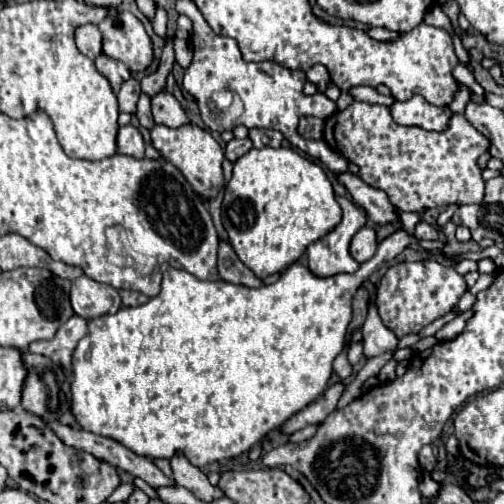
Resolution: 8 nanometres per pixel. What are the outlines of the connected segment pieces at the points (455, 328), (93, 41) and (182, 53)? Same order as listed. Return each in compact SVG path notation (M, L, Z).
M472 309L463 312L460 316L456 317L455 319L447 323L442 329L440 329L435 334L435 337L437 338L437 340L453 339L464 330L468 319L472 315Z
M85 24L85 26L77 28L75 42L77 42L77 48L91 60L95 60L103 52L103 48L101 48L101 32L93 24Z
M175 38L175 62L181 66L181 68L187 68L191 64L191 46L187 40L181 40L181 38Z

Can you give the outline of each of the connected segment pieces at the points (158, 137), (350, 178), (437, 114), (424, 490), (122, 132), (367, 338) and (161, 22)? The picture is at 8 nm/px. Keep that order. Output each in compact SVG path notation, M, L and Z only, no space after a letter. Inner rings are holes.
M159 124L151 130L151 140L153 140L153 146L159 150L159 154L163 154L167 162L175 164L183 172L183 176L199 196L203 198L217 196L217 192L223 188L221 162L225 160L225 154L223 154L223 148L215 142L215 138L207 130L195 124L183 124L179 128L167 128Z
M349 172L341 174L339 182L349 190L353 202L367 212L367 218L371 224L385 226L385 224L393 224L399 220L399 216L395 216L395 206L389 202L383 190L371 188L359 176L349 174Z
M413 96L407 102L395 102L391 106L393 120L403 126L421 126L427 130L445 130L447 120L451 118L449 108L431 106L423 96Z
M423 474L423 478L421 478L421 484L419 484L419 490L421 490L421 494L425 496L425 498L433 498L437 492L439 492L439 484L435 482L435 480L431 480L431 476L429 474Z
M131 124L119 128L119 134L117 134L117 152L119 154L143 158L143 150L145 150L145 144L143 144L143 138L137 128L133 128Z
M375 304L369 306L369 314L367 314L367 320L363 324L363 356L365 358L373 358L373 356L379 356L391 348L397 346L397 336L385 328L385 324L381 322L377 310L375 310Z
M155 6L155 18L153 18L153 30L157 36L165 36L165 26L167 26L167 12L161 6Z

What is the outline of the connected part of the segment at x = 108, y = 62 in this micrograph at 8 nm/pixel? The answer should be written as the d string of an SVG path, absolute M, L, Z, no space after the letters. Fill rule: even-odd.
M101 54L101 56L95 60L95 66L97 66L97 70L109 80L113 92L119 92L121 84L131 78L131 72L129 72L129 68L127 68L123 62L113 60L113 58L105 56L105 54Z

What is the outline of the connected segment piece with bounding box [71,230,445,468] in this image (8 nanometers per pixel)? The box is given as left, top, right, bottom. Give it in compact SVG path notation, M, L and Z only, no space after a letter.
M399 230L395 234L391 234L389 238L385 238L379 244L377 254L363 262L359 266L357 272L353 274L335 274L335 276L315 276L307 266L295 262L291 264L281 278L275 284L269 286L261 286L261 288L247 288L241 284L231 284L231 282L223 282L223 280L215 280L215 282L205 282L195 278L193 274L179 270L179 268L171 268L169 264L161 264L161 272L163 272L163 284L161 284L161 292L159 296L151 298L147 304L137 306L137 308L121 308L115 314L105 314L99 318L89 320L89 334L85 338L79 340L75 352L73 352L73 384L71 384L71 394L73 394L73 414L77 418L77 422L81 424L83 430L99 434L99 436L107 436L113 438L117 442L121 442L123 446L127 446L129 450L133 450L139 456L147 456L147 458L171 458L177 450L181 450L189 462L193 466L205 466L223 458L235 458L243 452L249 452L253 448L253 444L257 444L267 432L279 428L287 418L291 418L293 414L297 414L299 410L303 410L307 404L311 404L319 394L325 392L327 382L333 374L333 360L335 356L343 350L345 346L345 336L347 336L347 326L351 322L351 300L357 292L357 288L375 272L379 270L385 262L393 260L397 254L401 254L411 242L417 242L421 248L432 250L443 250L445 243L440 240L427 241L413 238L411 234L407 234L405 230Z

